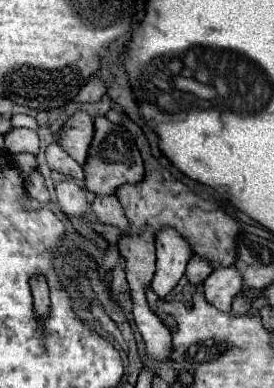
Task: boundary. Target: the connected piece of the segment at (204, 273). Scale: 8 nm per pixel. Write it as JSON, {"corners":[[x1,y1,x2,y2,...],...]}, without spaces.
{"corners":[[192,257,192,261,188,263,186,267,186,277,192,281,192,283,204,283,204,279,212,273,212,265,208,265,208,261,204,261,204,257]]}

